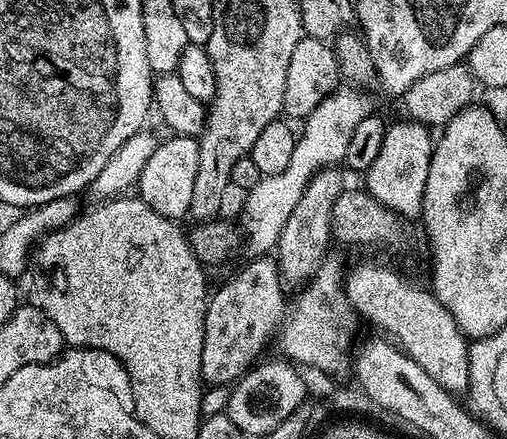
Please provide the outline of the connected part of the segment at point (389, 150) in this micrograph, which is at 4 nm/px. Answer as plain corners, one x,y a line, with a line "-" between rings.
402,118
388,125
383,138
383,146
375,162
363,174
363,184
372,196
383,206
398,212
406,222
413,222
421,215
423,190
427,186
427,170
431,170
431,154
435,136
430,125
417,120

